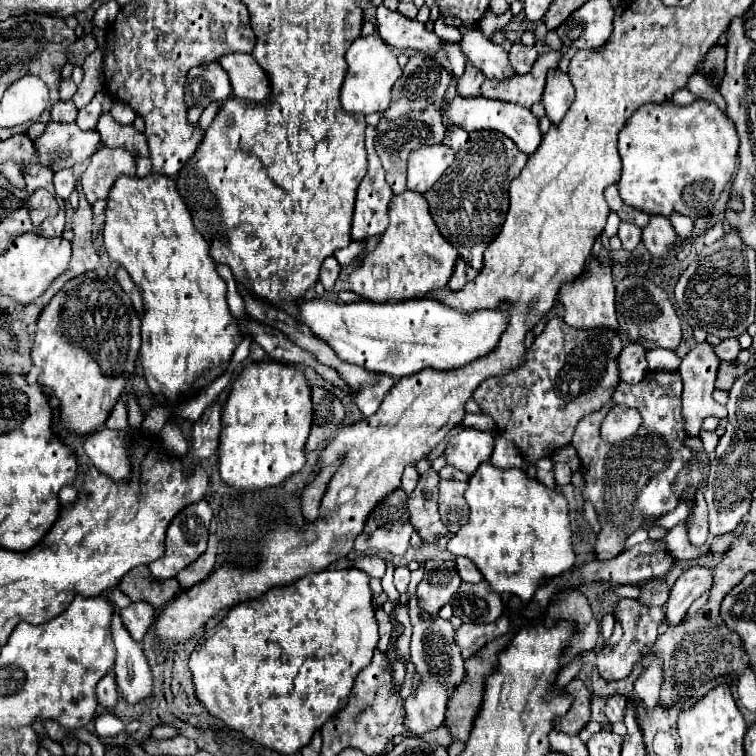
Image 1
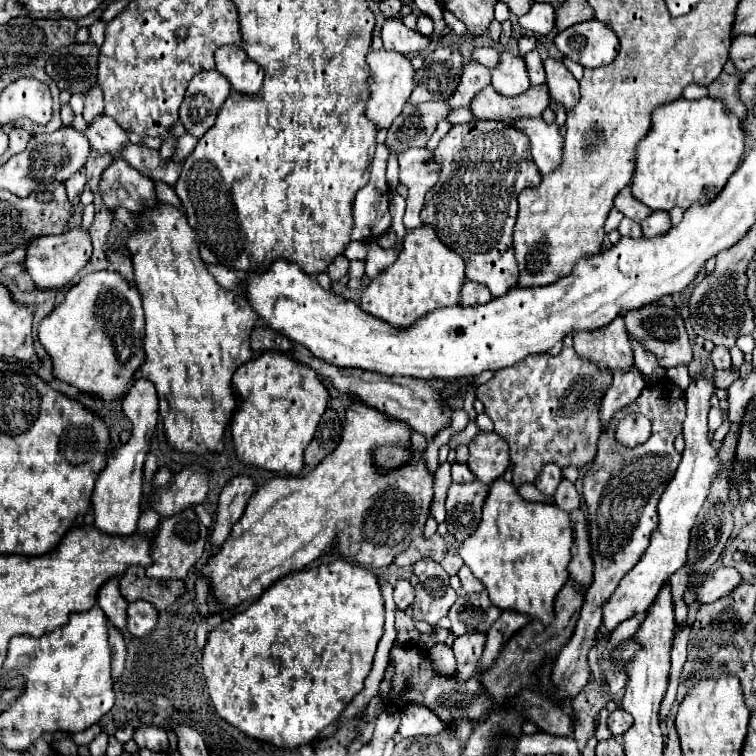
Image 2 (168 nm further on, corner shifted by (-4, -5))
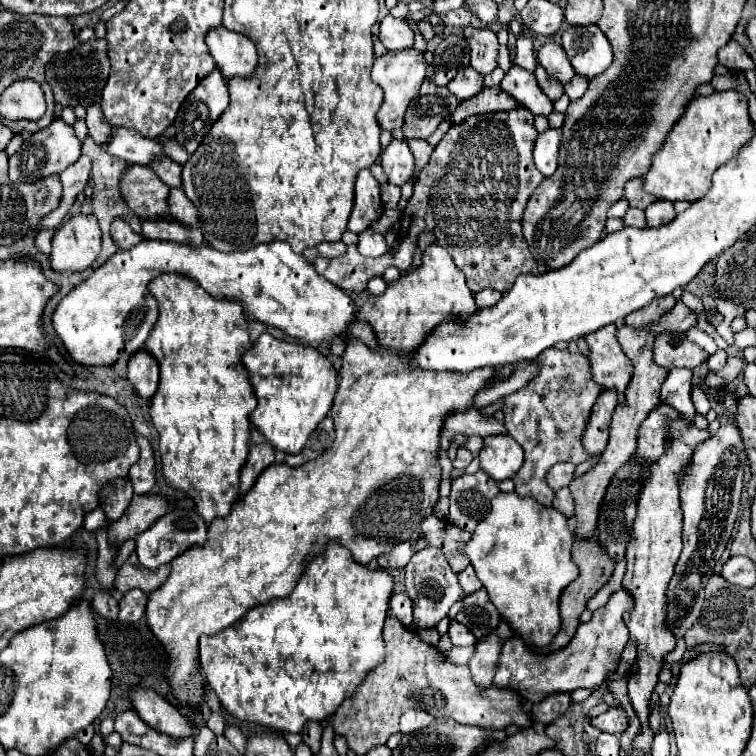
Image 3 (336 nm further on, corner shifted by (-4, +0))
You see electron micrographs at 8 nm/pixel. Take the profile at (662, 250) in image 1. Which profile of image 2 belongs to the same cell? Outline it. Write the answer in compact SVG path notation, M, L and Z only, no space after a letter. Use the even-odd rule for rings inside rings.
M654 211L642 225L642 231L644 231L644 237L658 237L658 235L664 235L670 231L670 217L666 211Z

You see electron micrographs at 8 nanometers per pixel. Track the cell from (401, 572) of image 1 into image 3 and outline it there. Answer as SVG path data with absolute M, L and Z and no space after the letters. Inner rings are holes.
M396 592L390 600L390 612L408 628L412 624L412 600L406 592Z

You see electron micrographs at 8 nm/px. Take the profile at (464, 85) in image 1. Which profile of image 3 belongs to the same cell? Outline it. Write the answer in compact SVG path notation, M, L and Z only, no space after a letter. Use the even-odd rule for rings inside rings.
M468 66L468 68L460 70L454 80L450 80L448 90L450 90L458 100L468 100L468 98L476 96L476 94L484 88L482 80L484 80L484 76L478 74L472 66Z

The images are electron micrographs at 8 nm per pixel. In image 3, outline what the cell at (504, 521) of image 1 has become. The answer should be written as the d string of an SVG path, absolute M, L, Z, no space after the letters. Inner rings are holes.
M500 492L496 500L492 500L492 510L480 522L470 538L470 542L464 548L464 554L470 558L476 576L488 590L490 602L500 612L502 620L508 622L508 626L522 636L526 642L526 648L544 648L550 646L552 638L560 632L560 612L558 612L558 600L562 590L578 576L578 566L572 560L572 532L568 528L568 520L562 512L556 512L554 508L544 508L536 500L520 498L514 492L506 494Z

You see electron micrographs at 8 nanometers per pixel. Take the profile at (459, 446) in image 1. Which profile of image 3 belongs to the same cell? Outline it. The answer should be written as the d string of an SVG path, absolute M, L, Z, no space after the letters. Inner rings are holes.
M488 436L480 452L480 466L496 482L512 478L524 464L524 450L512 436Z

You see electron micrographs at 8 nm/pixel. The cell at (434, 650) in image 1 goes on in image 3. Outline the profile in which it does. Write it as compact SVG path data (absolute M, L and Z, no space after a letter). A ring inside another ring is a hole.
M408 710L404 712L404 716L400 718L400 732L402 734L410 734L410 732L416 732L424 726L428 726L434 718L428 716L424 710Z

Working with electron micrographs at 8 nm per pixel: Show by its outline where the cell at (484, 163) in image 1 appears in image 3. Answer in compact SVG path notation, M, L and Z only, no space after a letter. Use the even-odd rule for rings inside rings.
M522 106L514 108L510 112L468 116L468 120L452 126L446 132L446 136L434 148L428 166L422 170L420 180L414 186L414 194L408 200L406 208L402 210L398 248L394 252L386 252L384 256L378 256L378 258L360 256L356 244L348 246L344 256L338 256L338 258L326 258L326 256L318 254L314 260L316 272L322 274L324 278L328 278L340 290L358 294L366 288L370 278L382 276L384 270L390 266L396 266L398 270L406 272L412 266L412 258L414 258L414 250L416 250L420 232L430 230L436 234L440 246L450 252L454 264L466 276L466 284L474 294L484 288L508 292L520 274L544 274L548 270L546 264L532 258L526 238L522 234L522 214L524 214L526 202L532 196L532 192L538 188L538 184L544 180L544 176L538 172L538 168L534 166L534 160L532 160L532 150L534 150L536 138L538 138L538 132L534 128L534 116L532 116L532 112L528 112Z

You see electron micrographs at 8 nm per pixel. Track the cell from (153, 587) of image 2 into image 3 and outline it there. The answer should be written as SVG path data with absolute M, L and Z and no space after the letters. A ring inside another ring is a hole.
M132 552L130 558L122 564L122 568L116 574L114 590L120 592L120 594L126 594L132 588L140 588L142 592L150 594L150 592L154 592L156 588L160 588L166 582L168 574L170 574L170 564L148 570L138 562L136 554Z

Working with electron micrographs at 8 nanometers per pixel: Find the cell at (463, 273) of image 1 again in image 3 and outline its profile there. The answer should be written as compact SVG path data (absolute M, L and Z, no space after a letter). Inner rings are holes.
M482 290L474 298L476 298L478 308L490 308L492 304L496 304L502 298L502 294L498 290Z

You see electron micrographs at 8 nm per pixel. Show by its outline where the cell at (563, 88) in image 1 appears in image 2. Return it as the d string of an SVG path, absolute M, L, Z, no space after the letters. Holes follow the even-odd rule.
M546 59L544 69L546 69L546 83L548 83L548 89L550 89L552 101L562 105L564 111L570 113L572 107L576 105L578 97L580 97L578 81L564 67L564 63L560 59Z

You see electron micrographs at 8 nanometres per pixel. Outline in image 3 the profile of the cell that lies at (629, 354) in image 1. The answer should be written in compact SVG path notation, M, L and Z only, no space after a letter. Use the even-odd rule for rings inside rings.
M602 392L596 404L592 406L590 418L582 434L582 446L590 456L600 456L604 452L614 408L616 408L616 396L612 396L612 392Z

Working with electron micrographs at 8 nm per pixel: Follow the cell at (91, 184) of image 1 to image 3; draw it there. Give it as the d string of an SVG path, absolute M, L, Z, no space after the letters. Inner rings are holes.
M144 166L128 168L128 176L124 176L124 198L128 200L128 206L132 208L132 212L138 214L142 220L168 214L168 194L170 194L170 188L154 174L152 168L144 168Z

